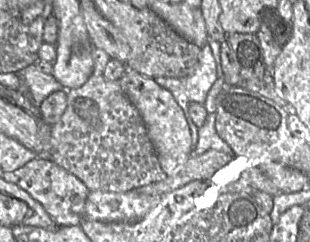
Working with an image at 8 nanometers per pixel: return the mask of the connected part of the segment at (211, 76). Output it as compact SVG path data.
M208 45L202 47L199 54L198 64L191 75L181 78L156 77L154 79L161 87L172 93L176 102L184 111L189 124L192 143L195 148L195 143L197 143L198 140L198 128L194 125L189 116L189 106L192 102L204 104L211 87L217 79L217 65L213 55L212 47L209 47Z

